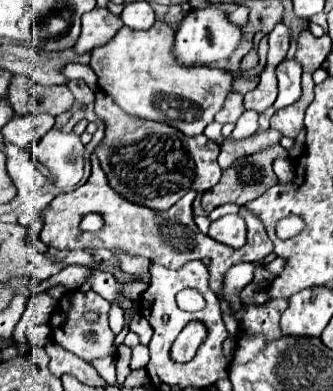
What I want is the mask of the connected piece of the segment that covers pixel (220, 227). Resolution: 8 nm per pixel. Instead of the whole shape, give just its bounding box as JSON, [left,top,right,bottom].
[209,213,245,249]

